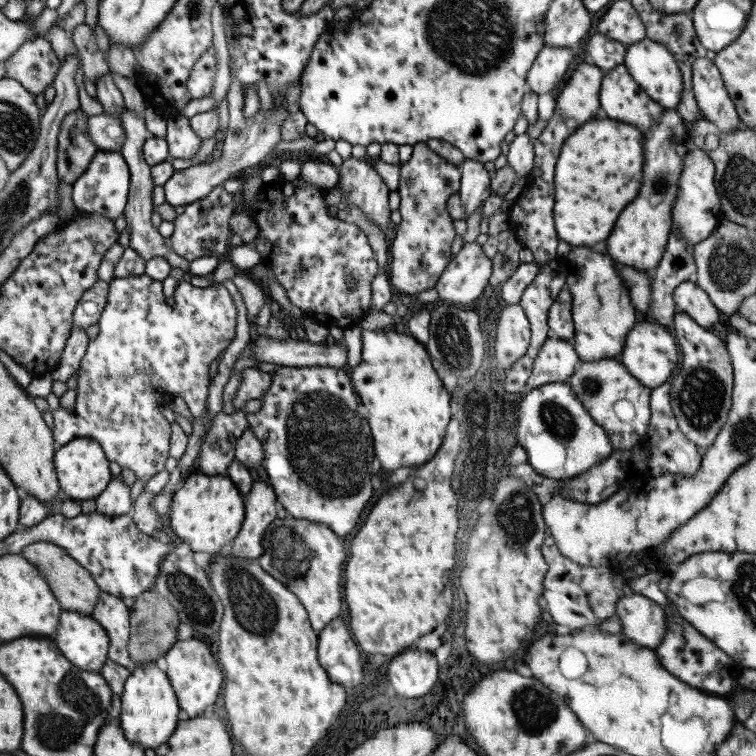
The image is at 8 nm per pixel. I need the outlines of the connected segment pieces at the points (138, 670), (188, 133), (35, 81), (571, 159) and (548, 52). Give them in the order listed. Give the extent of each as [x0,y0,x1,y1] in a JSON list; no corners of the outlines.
[[118,661,180,750],[164,114,200,160],[4,36,59,96],[552,120,643,247],[525,45,573,96]]

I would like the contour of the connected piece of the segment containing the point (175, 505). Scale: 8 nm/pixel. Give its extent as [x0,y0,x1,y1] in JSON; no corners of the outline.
[169,473,244,554]

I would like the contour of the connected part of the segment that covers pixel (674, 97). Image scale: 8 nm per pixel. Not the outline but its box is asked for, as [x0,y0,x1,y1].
[623,38,682,108]

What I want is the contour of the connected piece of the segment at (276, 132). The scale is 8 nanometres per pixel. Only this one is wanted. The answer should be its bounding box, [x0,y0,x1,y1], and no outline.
[162,64,300,207]

